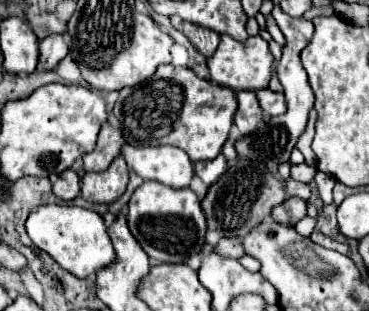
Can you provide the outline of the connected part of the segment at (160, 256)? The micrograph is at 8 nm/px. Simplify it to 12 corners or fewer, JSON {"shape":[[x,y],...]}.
{"shape":[[144,182],[128,228],[156,262],[186,262],[206,218],[190,188]]}

